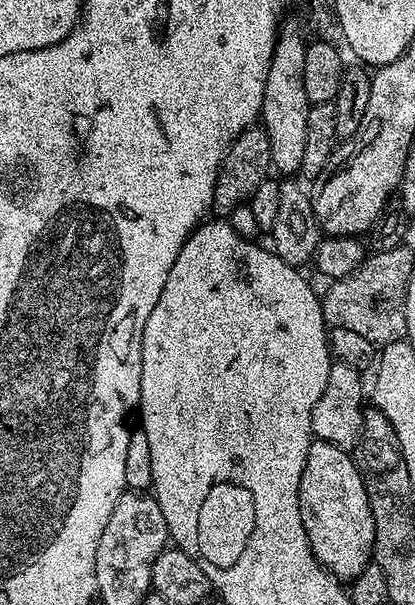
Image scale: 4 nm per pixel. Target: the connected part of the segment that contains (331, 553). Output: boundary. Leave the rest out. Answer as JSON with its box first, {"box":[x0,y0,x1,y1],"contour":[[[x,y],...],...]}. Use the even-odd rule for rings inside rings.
{"box":[300,440,374,583],"contour":[[[315,440],[310,447],[310,454],[304,463],[304,471],[300,475],[300,519],[304,523],[304,531],[308,535],[308,543],[312,555],[316,555],[322,568],[343,583],[353,581],[364,567],[371,564],[374,555],[374,524],[372,523],[372,507],[368,503],[368,491],[364,487],[364,479],[358,470],[358,464],[347,450],[336,447],[327,441]]]}

